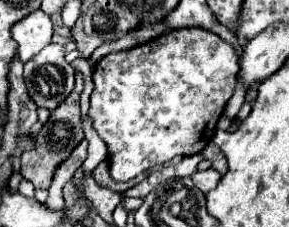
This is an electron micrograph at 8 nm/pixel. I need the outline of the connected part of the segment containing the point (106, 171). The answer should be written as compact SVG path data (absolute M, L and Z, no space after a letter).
M102 161L102 163L94 169L94 179L96 179L100 185L104 185L104 187L108 187L108 189L114 189L114 191L126 191L142 181L146 175L147 173L145 172L128 182L121 183L114 181L114 179L110 177L110 165L106 165L106 161Z

